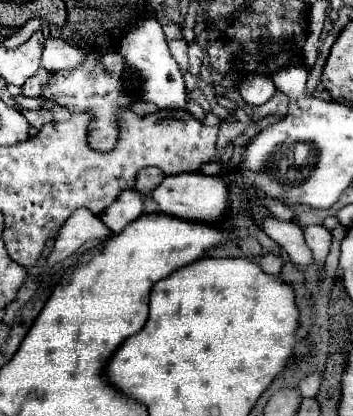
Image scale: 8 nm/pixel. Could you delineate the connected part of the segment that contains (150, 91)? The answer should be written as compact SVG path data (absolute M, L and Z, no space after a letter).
M155 18L143 20L139 26L131 28L121 40L121 56L129 66L135 66L141 72L139 86L135 90L137 98L143 102L153 102L157 108L185 108L187 106L187 88L183 72L175 58L171 56L161 24Z

